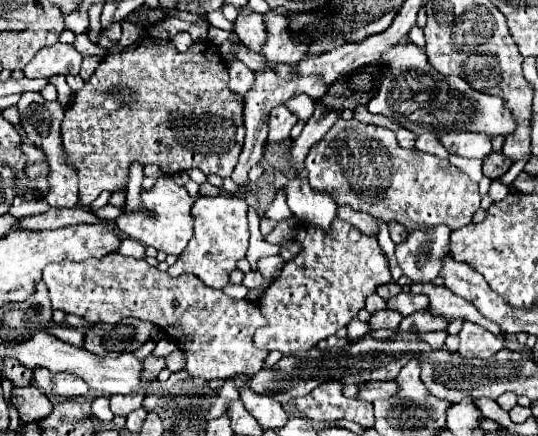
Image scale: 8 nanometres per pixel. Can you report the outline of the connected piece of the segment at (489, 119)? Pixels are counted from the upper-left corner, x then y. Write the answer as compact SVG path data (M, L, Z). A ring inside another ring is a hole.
M407 41L389 47L381 59L379 67L383 71L379 81L379 91L367 103L371 113L381 113L393 123L421 135L423 131L441 135L447 131L479 131L487 135L507 135L515 129L511 113L503 107L499 97L479 93L469 87L469 83L455 75L441 75L431 67L427 55L421 47Z

